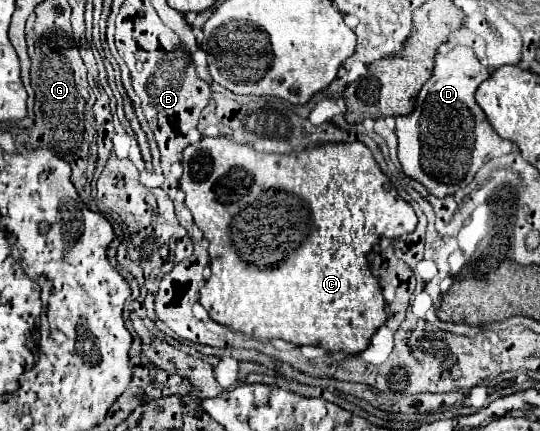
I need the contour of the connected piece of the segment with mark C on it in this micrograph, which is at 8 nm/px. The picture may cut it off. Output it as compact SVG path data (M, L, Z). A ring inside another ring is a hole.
M203 136L199 142L195 142L195 144L191 144L183 150L181 166L183 166L183 176L181 176L179 186L185 192L185 206L191 210L195 224L199 226L205 240L209 242L211 278L199 290L199 304L207 310L207 314L213 322L229 326L231 330L243 332L243 334L253 336L257 340L281 338L281 340L287 340L295 346L311 344L311 346L319 346L327 352L347 352L351 356L363 352L369 346L371 336L377 332L379 326L385 324L387 314L385 314L385 300L383 300L383 294L381 294L379 279L371 272L370 264L367 262L367 254L373 251L373 246L379 242L379 238L395 240L395 238L401 238L403 234L413 232L415 226L417 226L417 216L415 216L415 210L397 194L397 190L391 188L391 182L381 172L381 168L375 162L371 150L363 142L323 144L323 146L311 148L311 150L301 150L299 156L297 156L297 152L291 152L291 154L263 154L263 152L255 152L247 144L237 144L227 136L217 136L217 138ZM235 218L241 222L241 226L231 236L233 240L229 242L229 226L233 224Z

